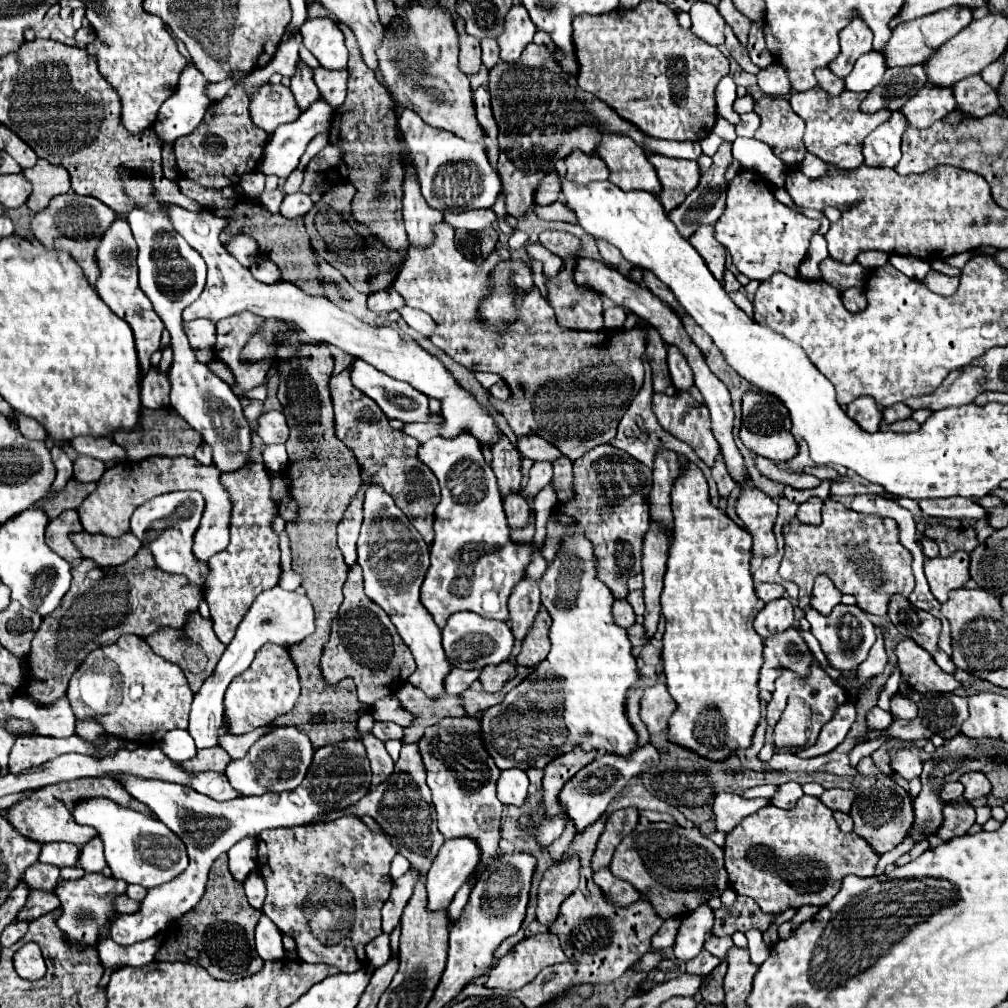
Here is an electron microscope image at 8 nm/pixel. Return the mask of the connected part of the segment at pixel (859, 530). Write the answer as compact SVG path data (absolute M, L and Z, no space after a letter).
M831 496L823 500L821 514L821 526L805 526L793 520L783 528L785 556L779 574L799 586L799 608L807 606L813 580L819 574L829 574L835 586L843 594L853 594L857 606L869 614L885 614L889 602L887 596L891 594L911 594L915 586L911 572L913 556L899 542L899 526L893 518L849 510Z

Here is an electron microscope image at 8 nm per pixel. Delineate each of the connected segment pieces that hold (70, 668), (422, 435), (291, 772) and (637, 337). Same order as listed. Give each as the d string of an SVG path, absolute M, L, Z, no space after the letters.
M139 548L139 552L129 562L113 568L101 568L91 560L81 560L77 566L73 566L71 574L73 580L69 592L63 596L61 604L49 616L43 618L43 624L31 642L31 654L27 658L29 678L19 690L19 696L31 700L37 706L49 706L65 696L71 674L81 666L89 652L97 650L99 646L109 646L117 642L117 638L123 634L135 634L145 638L161 626L183 626L185 616L189 614L189 610L199 608L199 600L203 596L201 588L189 584L187 578L161 572L155 566L153 556L145 548Z
M119 166L117 174L123 182L125 194L137 204L137 208L145 210L145 212L161 212L165 214L173 228L187 240L189 246L193 246L205 260L207 264L207 284L205 290L201 292L201 296L183 310L183 320L195 320L195 318L207 318L213 324L221 322L223 318L229 318L233 314L239 312L253 312L257 316L263 318L285 318L287 322L293 322L301 332L305 332L305 338L309 342L315 340L323 340L323 342L331 342L337 348L341 348L343 352L361 358L373 366L377 366L377 370L409 382L415 388L429 388L429 392L433 394L447 394L447 402L443 402L443 416L447 418L447 426L435 426L435 424L403 424L401 432L419 440L421 444L427 442L429 438L443 434L443 436L457 436L461 430L469 430L481 444L493 444L501 430L497 428L497 424L487 416L487 412L477 404L477 400L457 384L457 380L445 370L445 366L429 352L425 352L421 346L409 346L403 344L399 332L391 330L391 328L373 328L361 320L357 320L355 316L343 312L339 306L335 306L333 302L329 302L329 298L323 296L309 296L305 294L299 286L291 284L291 282L281 282L281 284L263 284L257 282L247 268L243 268L233 256L227 254L227 250L223 248L223 244L219 242L219 234L229 226L229 222L233 218L229 216L217 216L209 210L201 210L201 212L191 212L187 208L181 208L177 204L165 204L157 200L157 192L155 192L155 182L153 182L153 174L145 172L139 174L137 170Z
M279 728L261 736L247 752L245 758L233 760L225 774L231 786L241 796L261 796L265 792L283 792L293 790L301 784L307 774L307 768L313 758L313 746L305 734L295 728Z
M449 224L437 226L437 242L429 246L429 250L413 250L409 246L407 258L401 266L401 272L397 276L397 282L393 288L405 298L407 306L419 308L437 322L437 332L431 336L431 342L447 352L455 362L467 366L469 370L479 372L497 372L503 376L505 384L511 388L511 398L507 402L499 402L493 398L493 406L509 420L509 426L517 436L523 434L537 434L557 446L561 454L565 454L569 460L581 458L587 450L607 444L617 434L617 424L625 410L629 408L629 402L637 396L643 384L643 354L645 354L645 334L637 330L637 326L629 332L573 332L563 330L553 314L553 308L545 298L541 298L539 290L533 288L525 298L521 298L521 316L513 324L515 332L505 334L489 334L487 330L481 330L477 326L477 298L485 294L485 278L489 276L489 270L501 258L511 258L509 250L497 248L493 254L483 260L481 264L475 264L467 260L453 242L453 228Z

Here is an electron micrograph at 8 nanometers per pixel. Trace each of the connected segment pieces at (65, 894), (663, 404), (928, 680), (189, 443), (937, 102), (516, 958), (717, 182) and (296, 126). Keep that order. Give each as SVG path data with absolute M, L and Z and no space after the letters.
M85 874L83 878L73 882L63 880L55 888L55 894L59 896L63 910L63 914L57 918L57 924L67 934L67 938L73 938L73 942L85 942L89 946L95 946L99 936L99 926L109 924L109 912L113 910L111 904L115 894L123 894L125 888L127 888L125 882L117 878L107 878L103 874Z
M679 392L679 394L673 394L673 396L653 394L653 402L651 404L653 404L653 412L655 412L657 420L661 422L661 426L665 430L669 430L673 436L677 436L683 442L687 442L689 446L693 446L697 456L707 466L713 466L713 460L719 454L719 446L717 446L717 440L713 438L713 432L711 432L711 418L709 418L707 406L699 404L689 392Z
M903 640L895 648L901 666L901 694L911 692L953 692L961 688L961 682L953 674L943 672L933 656L917 646L913 640Z
M145 408L145 422L141 422L141 430L137 434L117 434L113 438L119 446L127 450L129 460L139 462L149 456L187 456L193 458L195 450L201 446L201 434L193 430L173 408L159 408L159 410L149 410Z
M925 86L901 108L915 128L929 128L957 106L953 88Z
M551 932L521 940L507 956L503 956L489 972L487 988L519 990L531 982L545 966L565 962L559 938Z
M723 142L719 146L719 150L715 152L713 156L713 164L711 168L707 170L707 174L701 174L701 180L699 180L699 186L697 190L693 190L685 202L681 206L677 206L675 210L669 212L669 218L671 222L677 226L677 230L681 230L681 234L685 238L689 238L697 226L703 226L703 224L715 224L717 218L721 218L721 214L725 212L725 198L727 198L727 180L725 180L725 172L727 168L731 166L733 162L733 156L731 156L731 142Z
M319 98L317 102L313 102L309 106L309 110L305 110L295 122L291 124L285 124L285 126L279 126L275 132L273 132L273 138L271 142L265 146L265 154L261 156L261 166L259 170L263 174L275 174L275 176L281 176L281 178L287 178L299 164L299 158L303 156L307 144L313 140L315 134L319 132L327 132L331 128L331 122L333 122L333 116L335 116L335 110L323 100Z

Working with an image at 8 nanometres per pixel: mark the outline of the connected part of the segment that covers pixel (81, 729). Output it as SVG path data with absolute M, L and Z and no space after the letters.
M77 720L77 730L75 732L89 742L99 742L99 738L105 736L101 726L97 726L97 722L93 722L93 720L89 720L89 722L79 722Z

